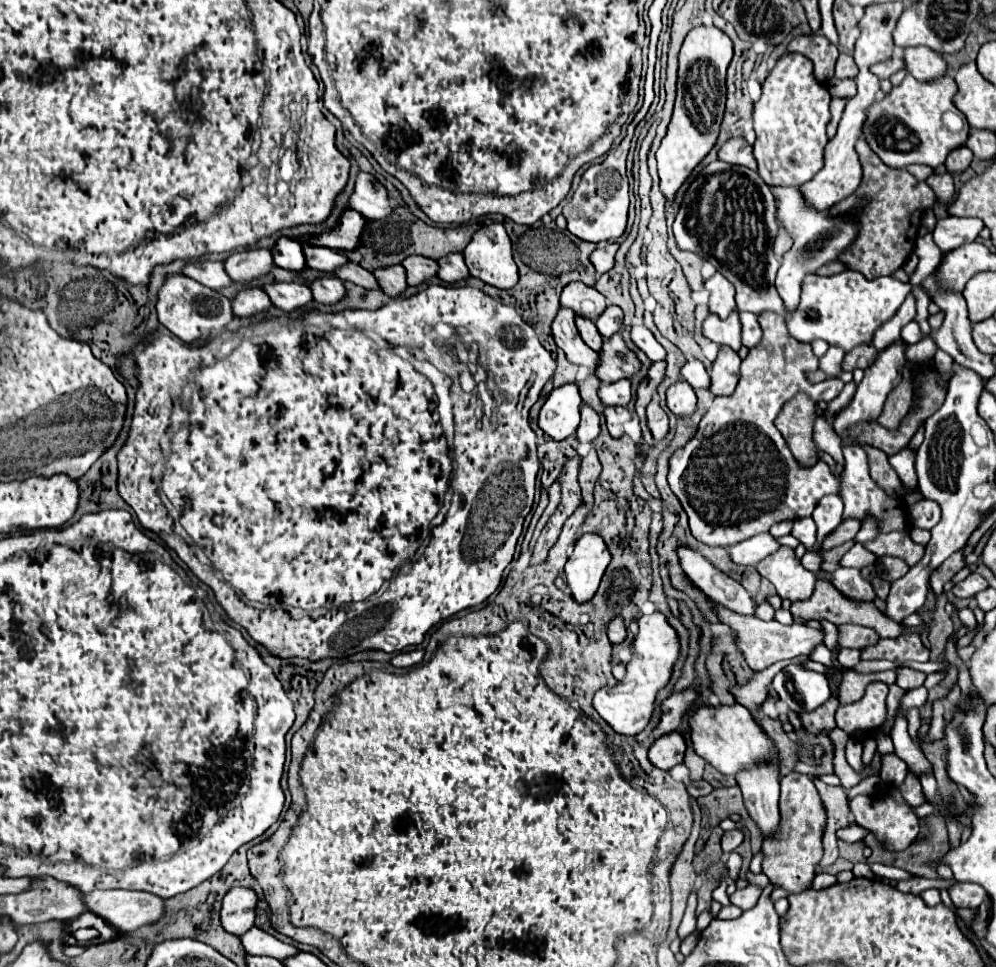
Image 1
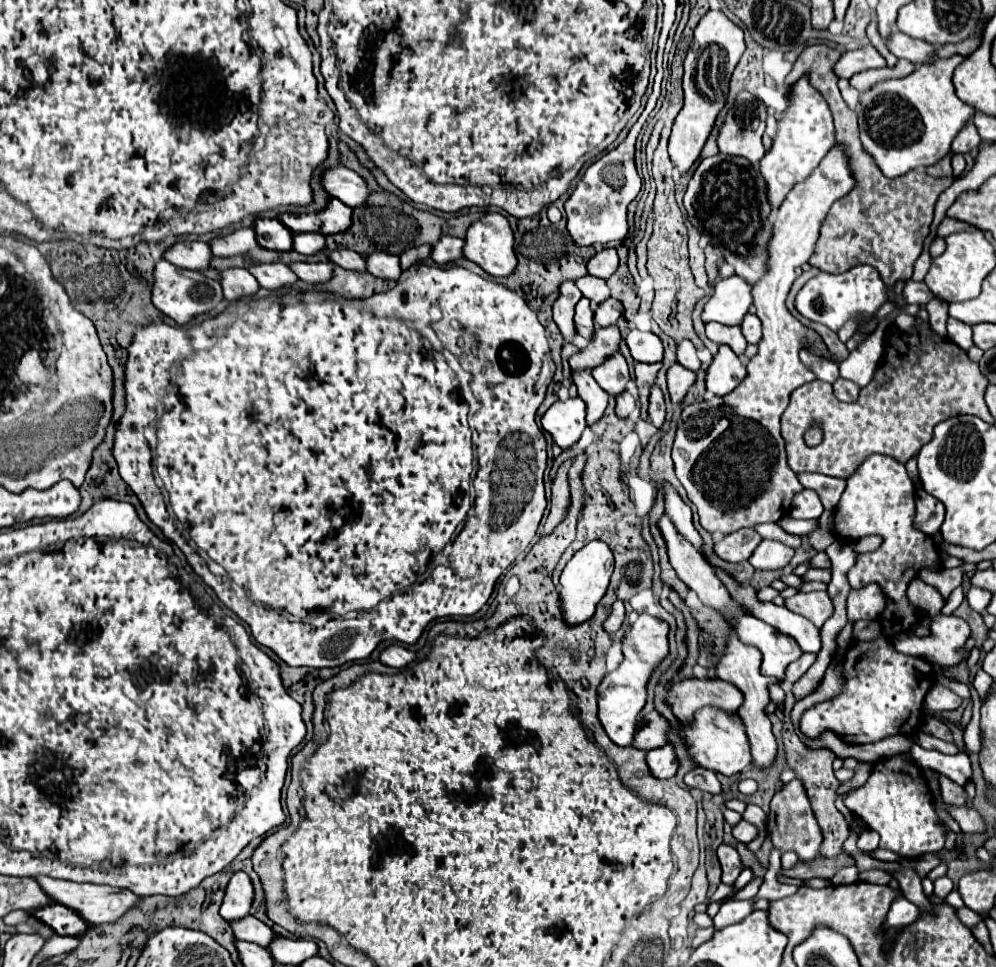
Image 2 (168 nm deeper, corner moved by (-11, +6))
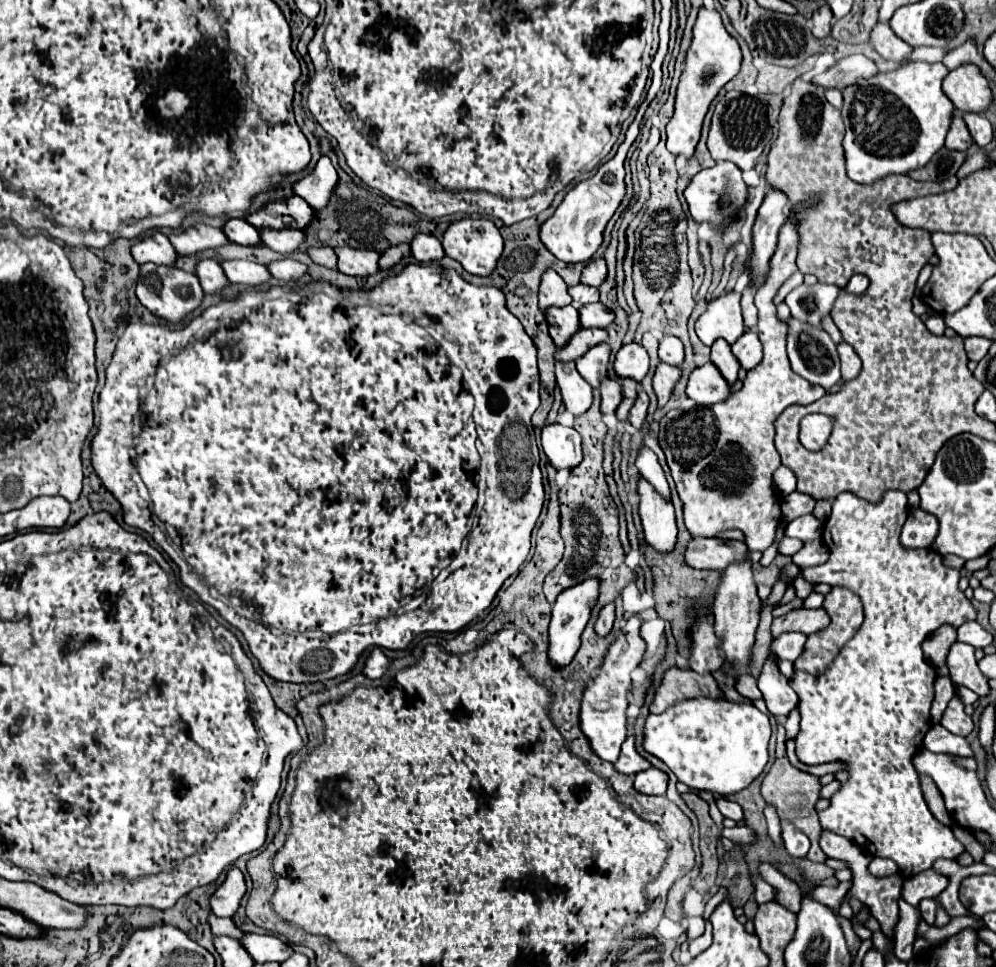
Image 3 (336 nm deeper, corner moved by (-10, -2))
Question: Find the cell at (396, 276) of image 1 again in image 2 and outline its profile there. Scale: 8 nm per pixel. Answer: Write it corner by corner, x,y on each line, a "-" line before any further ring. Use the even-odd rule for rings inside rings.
371,252
363,258
367,264
367,272
371,272
373,276
379,276
385,280
397,280
401,276
399,256
393,256
389,252

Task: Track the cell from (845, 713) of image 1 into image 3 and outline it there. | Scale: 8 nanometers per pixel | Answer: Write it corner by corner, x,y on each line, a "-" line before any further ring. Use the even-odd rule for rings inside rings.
888,490
888,492
884,492
882,500
876,502
876,504
872,504
868,500
860,500
860,496
856,496
852,492
842,492
842,494
836,496
834,506
832,506
832,514
826,520
824,534
822,534
824,536
824,544
830,548
830,560
826,564
822,564
822,566
814,566
814,568
802,570
802,576
806,580
810,580
810,582
824,582
824,580
828,580
830,586
840,584
840,586
852,590
860,598
860,602
864,606
864,624
860,626
860,630
856,632
856,636
840,650
840,654
828,666
828,670
824,674
812,676
812,674
806,674
806,672
796,670
796,676
792,678
792,688
796,690
796,694
800,698
800,718
802,720
800,720
800,732
796,736
796,756
800,758
800,762
804,762
804,764
822,764
822,762
842,760
842,762
846,762
850,766
848,768
848,772
850,772
848,782
844,782
842,788
840,788
840,792
830,798
830,802
832,802
830,808
826,808
824,812
818,814
822,828
826,828
826,830
830,830
834,834
840,834
840,836
850,838
852,842
856,842
858,846
862,846
864,850
868,850
872,856
892,858
898,864
900,874
904,878
912,878
916,874
928,870
936,858
956,858
960,852
964,852
964,846
954,838
952,830
948,826
940,824
932,816
932,812
930,812
930,808
928,808
928,804
926,804
926,800
922,796
922,790
920,790
920,778
918,778
918,774
916,774
916,770
912,766
912,756
924,746
922,744
924,734
932,726
930,706
932,706
932,700
934,700
934,680
936,680
936,670
934,670
932,664
928,664
924,660
924,654
922,654
920,644
922,644
922,640
926,636
930,636
936,628
940,628
946,622
958,628
964,620
974,620
976,618
976,610
970,604
970,600
964,596
964,592
958,590
960,572
954,570
954,568
944,566
942,564
942,556
936,550
910,550
910,548
904,548
900,544
900,530
902,530
902,524
906,522
906,516
908,516
908,500
906,500
906,494
900,492
900,490

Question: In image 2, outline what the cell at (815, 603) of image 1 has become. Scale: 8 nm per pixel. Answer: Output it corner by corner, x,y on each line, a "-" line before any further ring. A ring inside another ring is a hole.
799,592
793,598
785,600
785,608
789,608
795,614
805,616
817,628
821,628
825,620
833,614
833,602
827,596
827,592
811,592
811,594

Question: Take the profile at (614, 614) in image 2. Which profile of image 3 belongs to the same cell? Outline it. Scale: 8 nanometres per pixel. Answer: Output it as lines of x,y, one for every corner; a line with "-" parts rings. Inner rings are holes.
606,604
606,606
600,610
598,622
596,622
596,634
598,634
598,636
608,636
610,630
612,630
612,626
614,626
614,620
616,620
614,604

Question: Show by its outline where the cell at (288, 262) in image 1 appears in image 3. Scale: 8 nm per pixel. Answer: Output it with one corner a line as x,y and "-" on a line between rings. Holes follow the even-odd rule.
232,218
232,220
228,220
226,226
224,226
224,234
234,244
242,244
242,246
262,246
260,230
254,228
252,224
248,224
244,218

